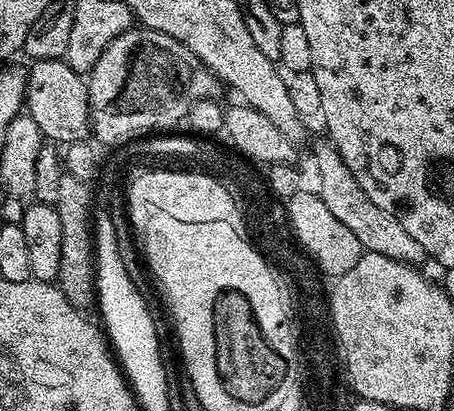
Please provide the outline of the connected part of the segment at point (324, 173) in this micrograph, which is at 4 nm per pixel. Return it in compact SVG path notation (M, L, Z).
M323 141L312 150L316 178L320 181L318 193L322 204L326 204L326 208L330 208L330 213L337 220L342 220L342 224L346 224L346 228L350 228L354 236L358 236L358 244L367 253L390 256L394 260L409 264L420 264L420 261L425 261L426 255L422 244L418 244L418 240L414 240L414 236L410 236L410 232L406 232L406 228L402 228L402 224L394 216L390 216L390 212L382 212L382 208L378 208L378 204L374 204L374 200L370 200L370 196L362 192L362 184L358 184L354 172L346 168L336 147L331 141Z

